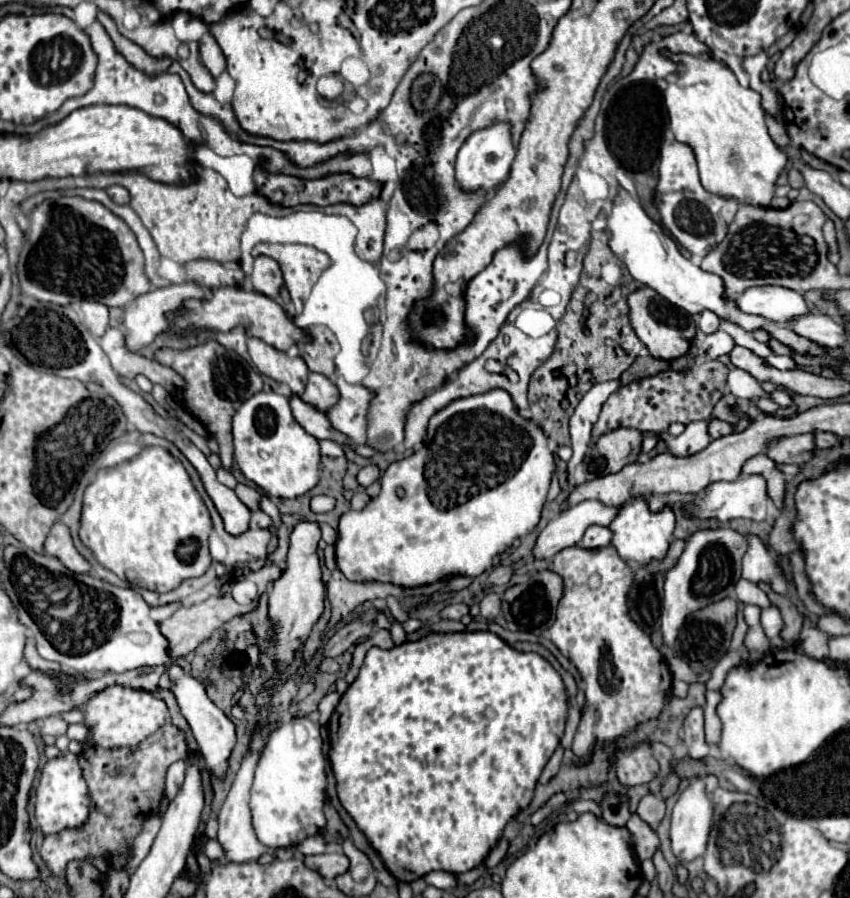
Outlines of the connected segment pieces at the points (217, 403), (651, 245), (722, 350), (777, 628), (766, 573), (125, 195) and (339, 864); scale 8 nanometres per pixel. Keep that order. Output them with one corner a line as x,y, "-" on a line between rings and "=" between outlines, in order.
207,339
203,345
189,347
185,351
177,349
155,349
153,359
169,369
173,369
177,375
183,377
183,387
173,391
173,401
185,409
191,417
201,421
201,425
207,429
207,433
219,443
219,453
223,461
223,469
231,471
233,467
233,435
231,435
231,419
233,413
243,405
243,401
257,391
261,391
263,381
257,371
251,369
251,365
239,357
235,351
225,349
213,339
=
619,187
617,197
613,199
613,209
607,215
607,237
609,237
607,239
609,249
619,257
619,261
627,267
627,271
631,273
631,277
635,281
649,285
661,297
665,297
669,303
685,309
687,313
695,315
695,313
701,313
703,309
713,309
713,313
717,313
721,319
729,319
733,323
741,325
749,333
761,327
761,329
767,329
773,335
773,339
779,339
781,343
789,345
791,349
795,349
799,353
809,353
809,355
823,353
821,345
817,345
813,341
805,341
805,337
797,337
797,333
793,333
789,327
775,327
773,323
769,323
763,317
741,313
733,299
723,299
723,295
721,295
723,281
713,273
705,273
691,259
683,257
681,251
677,249
675,241
655,221
649,219
649,215
643,211
639,201
623,187
=
715,331
715,333
709,333
703,337
703,351
707,357
711,359
717,359
719,355
727,355
729,349
733,349
735,341
725,333
725,331
=
775,605
761,611
761,627
763,627
763,633
767,639
779,639
783,621
781,621
779,609
=
747,533
747,553
743,557
743,577
753,581
753,583
759,583
759,581
767,581
773,585
773,589
777,593
785,593
787,591
787,583
785,583
785,577
779,569
779,565
775,563
775,559
771,557
771,553
767,551
767,547
763,545
763,541
753,535
753,533
=
111,185
109,189
107,189
107,193
113,197
113,201
117,201
119,205
125,205
125,203
129,203
129,191
125,189
125,187
121,187
121,185
=
323,853
305,857
305,865
325,879
335,879
349,869
349,859
343,853

